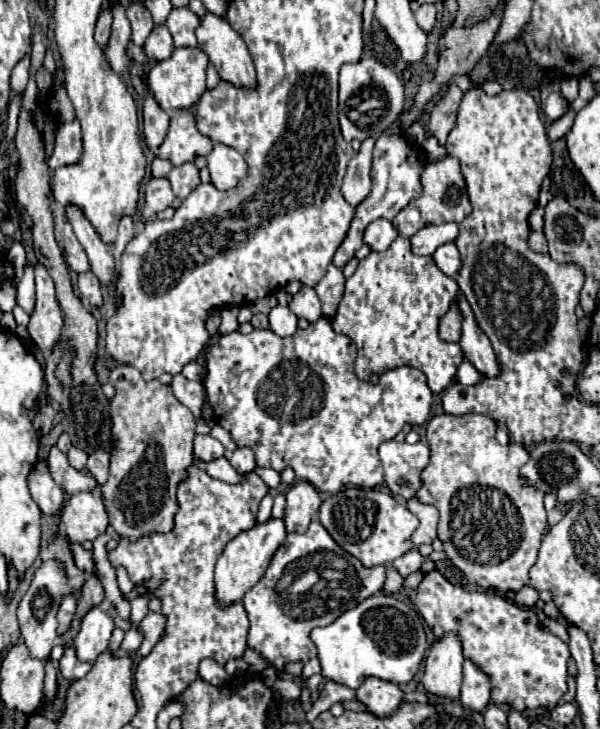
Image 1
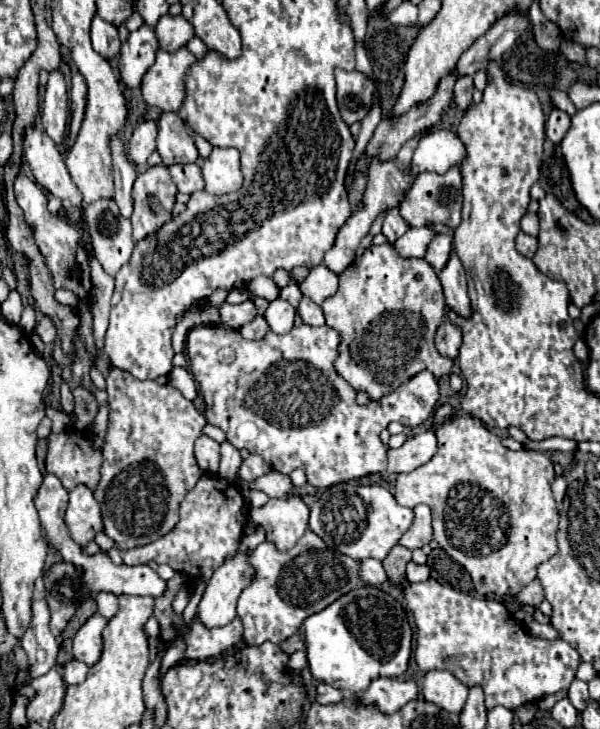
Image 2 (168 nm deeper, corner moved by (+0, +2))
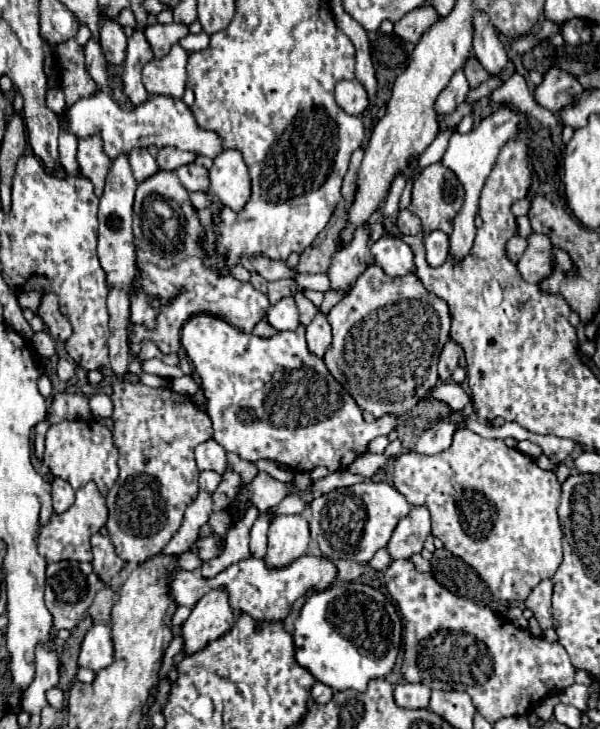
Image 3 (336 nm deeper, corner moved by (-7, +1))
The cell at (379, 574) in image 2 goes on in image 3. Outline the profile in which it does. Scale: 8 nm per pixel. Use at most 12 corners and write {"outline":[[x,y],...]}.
{"outline":[[333,559],[337,581],[355,581],[363,567],[355,561]]}

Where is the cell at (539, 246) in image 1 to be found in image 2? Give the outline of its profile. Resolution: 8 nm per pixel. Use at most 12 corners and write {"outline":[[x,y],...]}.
{"outline":[[520,232],[516,250],[532,258],[538,250],[538,238]]}

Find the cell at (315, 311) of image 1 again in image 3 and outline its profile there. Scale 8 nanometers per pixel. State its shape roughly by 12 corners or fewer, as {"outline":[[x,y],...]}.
{"outline":[[321,311],[307,327],[309,351],[321,359],[331,327]]}

